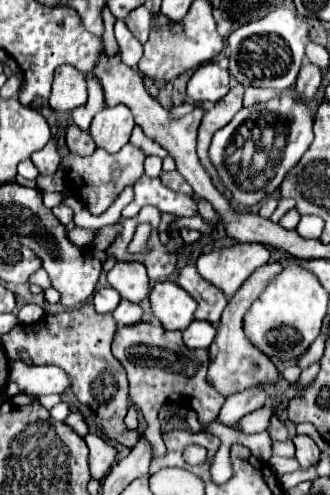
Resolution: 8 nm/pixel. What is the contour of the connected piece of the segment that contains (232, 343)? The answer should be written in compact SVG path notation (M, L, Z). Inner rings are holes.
M278 262L267 263L256 269L251 276L240 286L240 290L228 300L228 306L222 312L222 320L216 332L214 342L210 344L208 352L210 352L210 368L208 368L208 382L222 394L222 396L230 396L236 392L244 392L250 388L266 388L266 386L274 386L278 382L278 368L274 366L274 362L270 358L266 358L266 354L262 354L256 346L250 344L250 340L244 334L244 326L242 326L242 318L248 312L248 308L252 306L252 302L258 299L262 294L262 290L276 278L276 274L280 274L283 267Z

